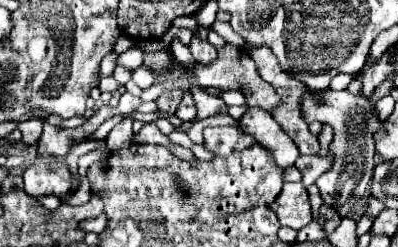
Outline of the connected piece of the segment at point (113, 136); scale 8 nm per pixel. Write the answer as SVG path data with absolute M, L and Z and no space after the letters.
M124 118L107 135L107 147L109 147L109 151L119 151L119 149L125 149L125 147L129 147L133 143L132 123L133 119Z

